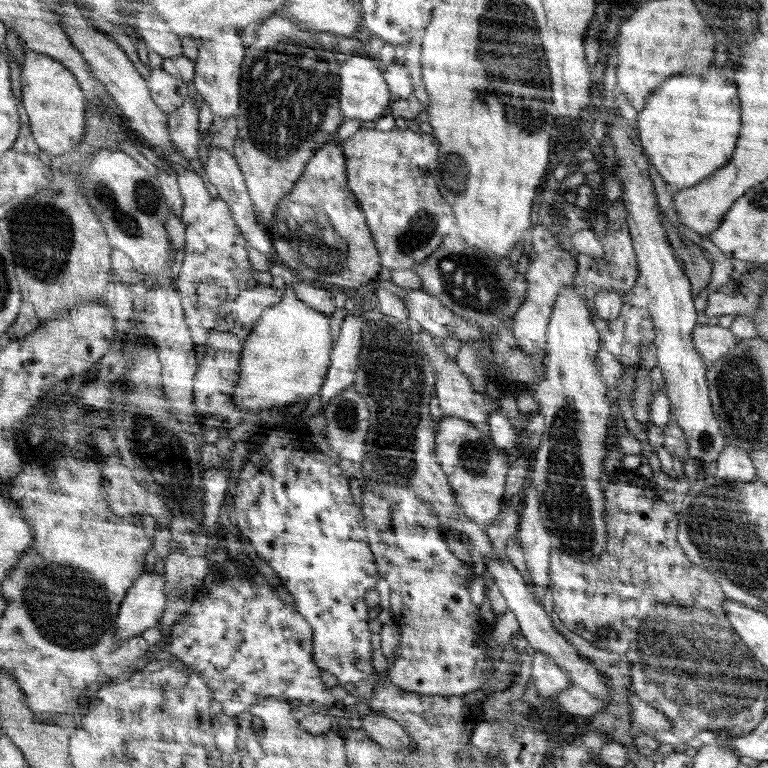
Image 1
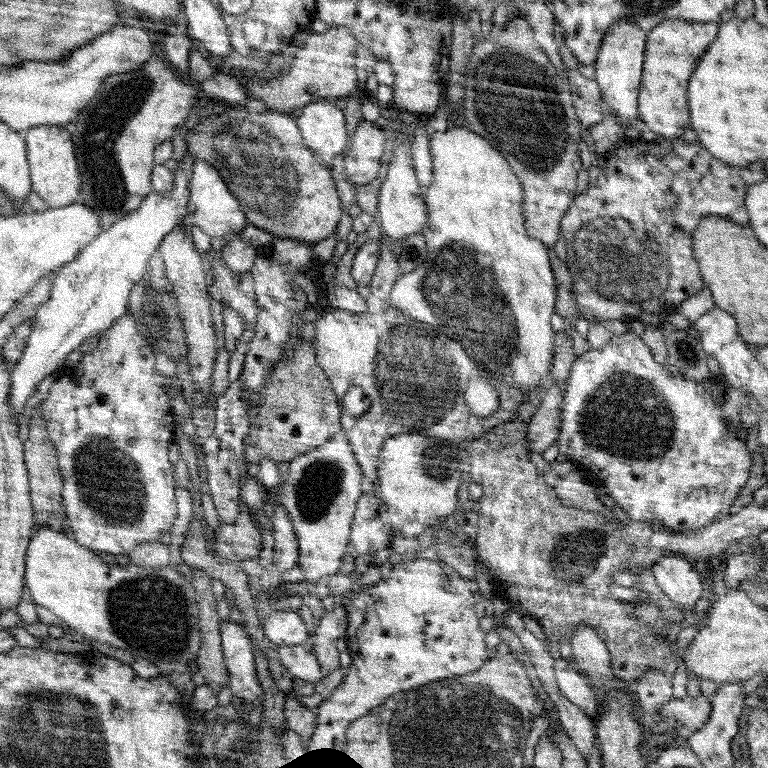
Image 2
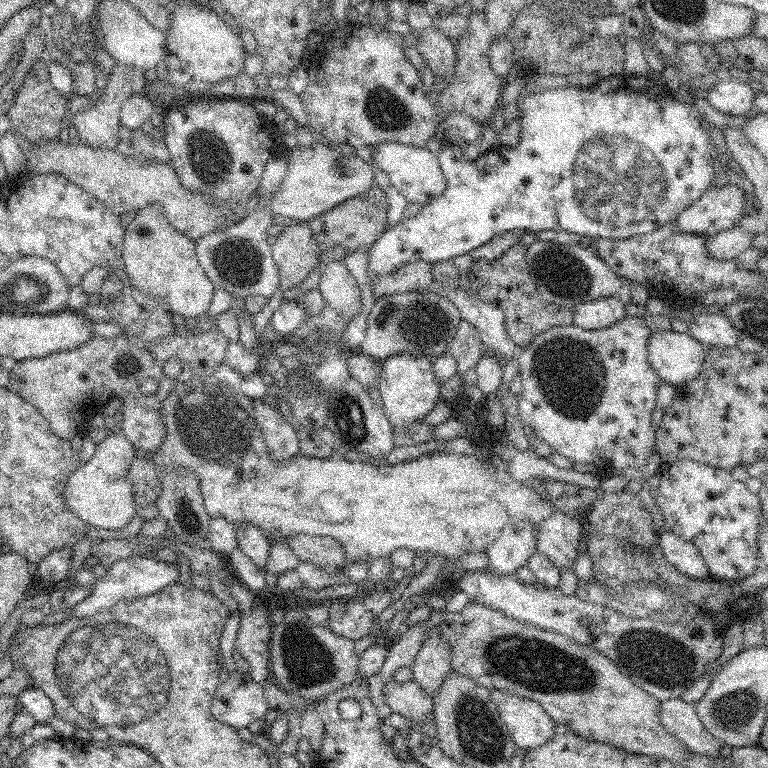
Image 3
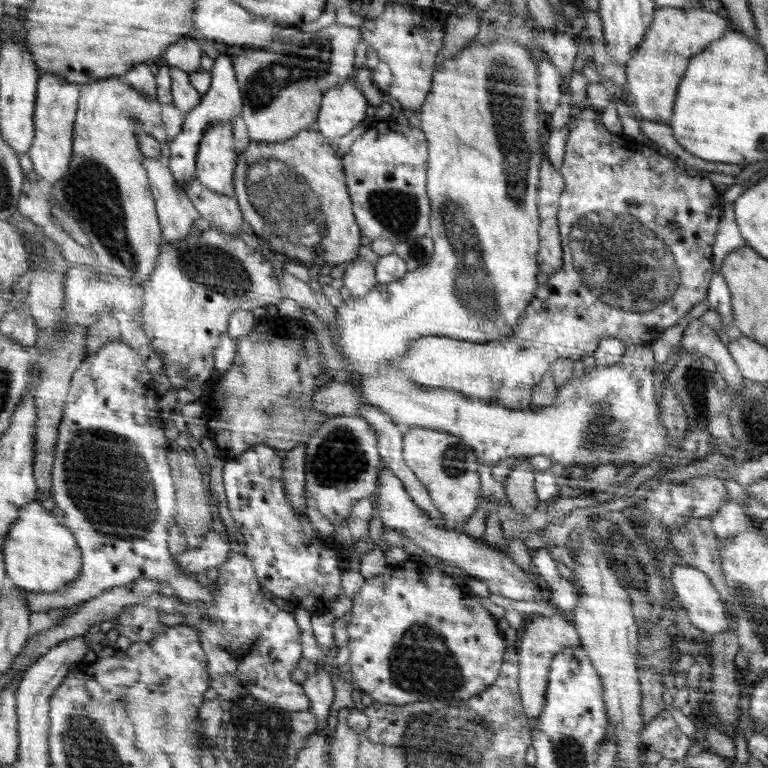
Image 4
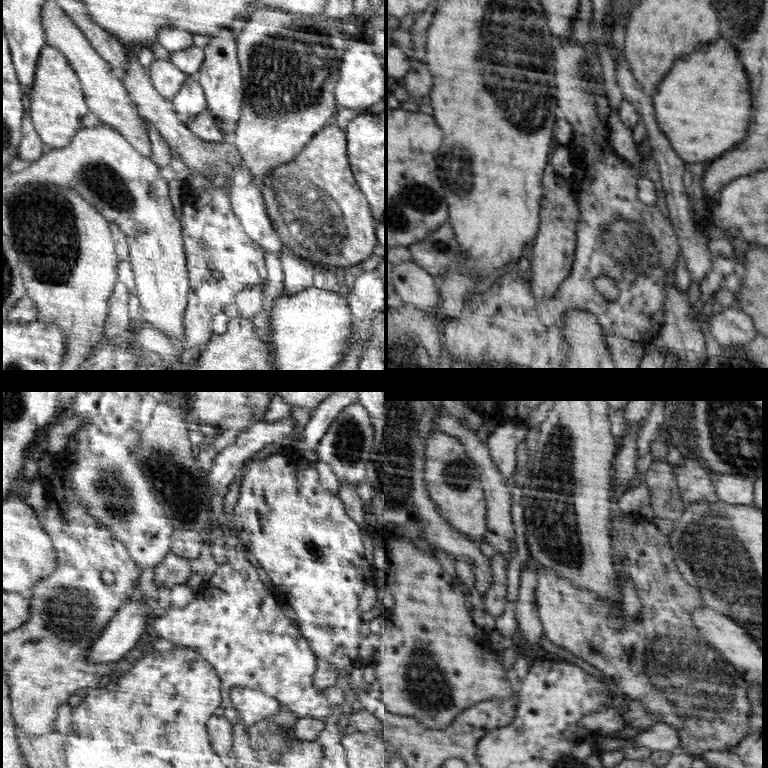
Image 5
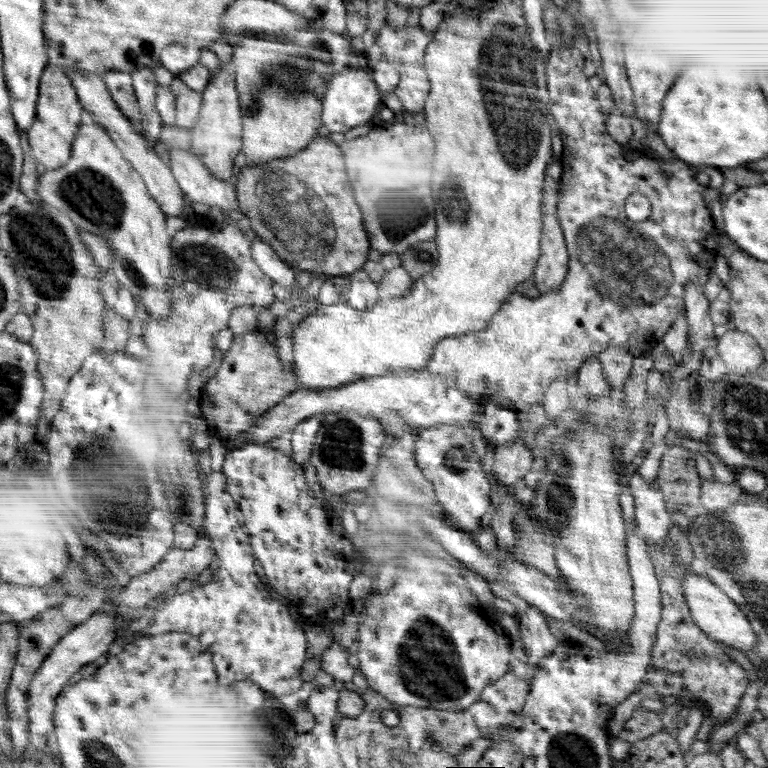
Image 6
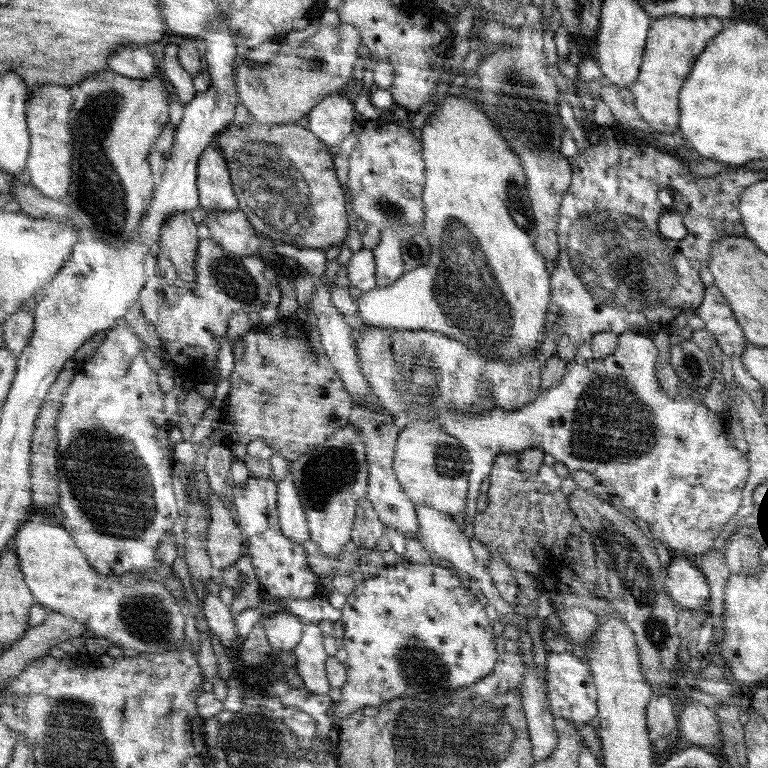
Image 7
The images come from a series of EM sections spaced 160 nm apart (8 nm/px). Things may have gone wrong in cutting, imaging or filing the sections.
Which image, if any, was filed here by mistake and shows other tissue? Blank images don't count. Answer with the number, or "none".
3

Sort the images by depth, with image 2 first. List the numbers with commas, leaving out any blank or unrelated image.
2, 7, 4, 6, 5, 1

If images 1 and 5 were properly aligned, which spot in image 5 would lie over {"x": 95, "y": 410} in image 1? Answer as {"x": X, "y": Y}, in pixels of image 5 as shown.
{"x": 97, "y": 417}

